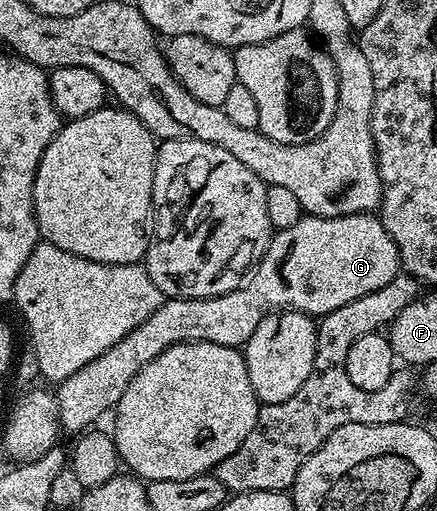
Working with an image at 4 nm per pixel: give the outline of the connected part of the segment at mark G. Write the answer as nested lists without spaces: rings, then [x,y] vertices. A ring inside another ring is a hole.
[[[359,212],[349,216],[309,216],[300,217],[294,226],[281,228],[273,235],[268,243],[261,260],[257,260],[251,269],[248,281],[241,288],[229,287],[214,296],[202,298],[168,298],[122,342],[110,346],[106,354],[98,354],[94,362],[86,362],[82,370],[74,370],[70,378],[59,381],[58,390],[55,389],[54,397],[59,413],[59,427],[66,433],[79,434],[91,429],[92,424],[99,416],[104,416],[115,409],[116,403],[126,394],[126,386],[134,382],[134,374],[146,366],[162,350],[166,350],[171,344],[182,342],[214,342],[218,346],[230,346],[240,348],[248,343],[250,334],[258,330],[258,322],[277,310],[291,310],[304,312],[313,318],[319,318],[338,310],[338,306],[346,306],[346,302],[354,302],[354,298],[362,298],[362,294],[370,294],[374,290],[382,290],[395,276],[401,275],[400,255],[398,246],[394,246],[394,238],[386,234],[379,215]]]

